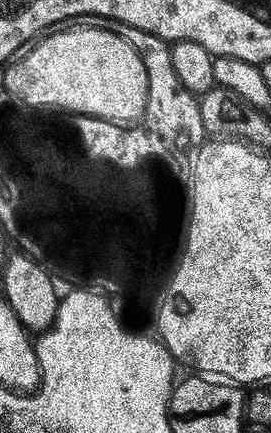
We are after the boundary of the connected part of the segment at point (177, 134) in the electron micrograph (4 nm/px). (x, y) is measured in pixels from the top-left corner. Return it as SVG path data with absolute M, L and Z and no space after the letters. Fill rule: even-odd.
M110 21L107 28L111 33L127 40L127 44L131 44L131 48L139 52L145 65L149 99L145 105L144 121L149 121L157 129L158 136L166 138L169 142L178 142L181 146L199 145L204 138L207 138L207 131L203 128L201 104L198 95L193 94L179 82L179 76L175 74L175 67L171 64L170 43L164 42L162 38L151 32L131 28L131 24Z

